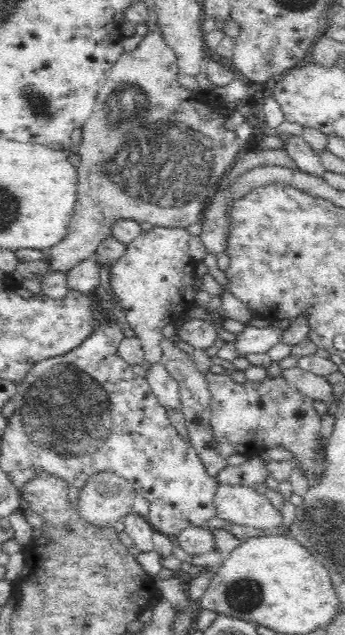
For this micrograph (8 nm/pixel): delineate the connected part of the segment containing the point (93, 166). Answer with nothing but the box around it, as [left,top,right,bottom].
[45,19,244,274]

